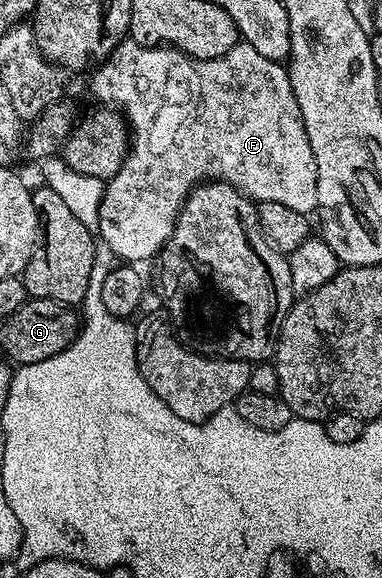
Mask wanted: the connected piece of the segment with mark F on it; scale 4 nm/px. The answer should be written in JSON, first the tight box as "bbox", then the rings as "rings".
{"bbox":[92,37,318,265],"rings":[[[128,37],[125,38],[124,42],[117,45],[108,55],[108,58],[103,60],[92,73],[93,97],[101,99],[104,102],[101,104],[111,105],[123,112],[130,128],[128,156],[124,159],[124,163],[118,169],[115,177],[107,180],[100,203],[98,235],[103,246],[112,250],[117,260],[128,265],[143,264],[143,259],[155,260],[164,250],[168,238],[174,233],[176,218],[188,194],[192,192],[193,187],[199,187],[205,180],[226,182],[232,187],[236,187],[243,195],[247,195],[257,204],[266,201],[278,201],[278,205],[287,205],[289,209],[298,209],[298,213],[306,216],[311,216],[316,211],[318,165],[314,157],[314,149],[310,149],[310,137],[306,137],[306,125],[302,121],[300,106],[298,101],[294,101],[294,89],[290,89],[288,68],[283,62],[270,57],[262,57],[262,53],[258,53],[258,49],[254,49],[254,45],[243,41],[238,41],[229,51],[222,53],[222,57],[195,59],[193,55],[188,55],[185,51],[178,50],[177,47],[167,45],[143,47]]]}

